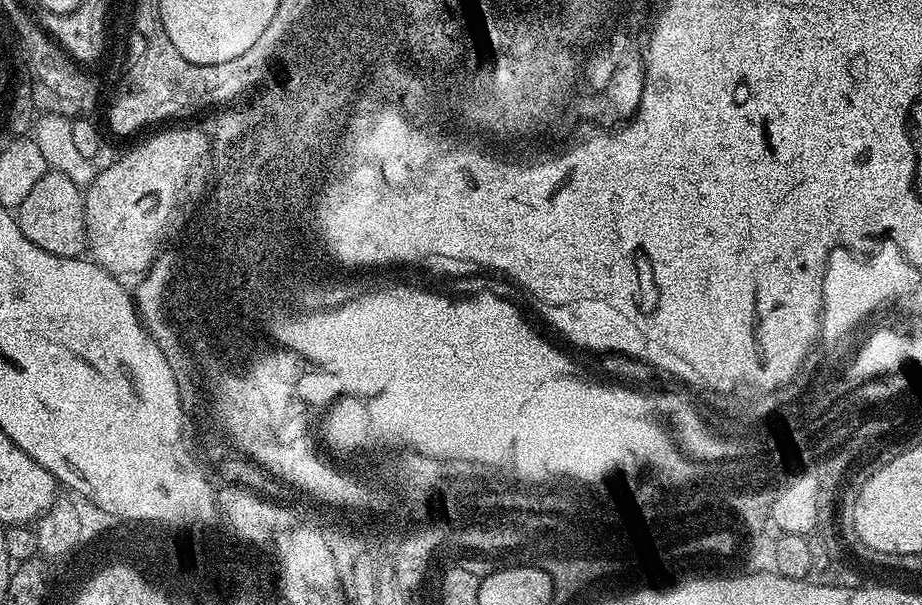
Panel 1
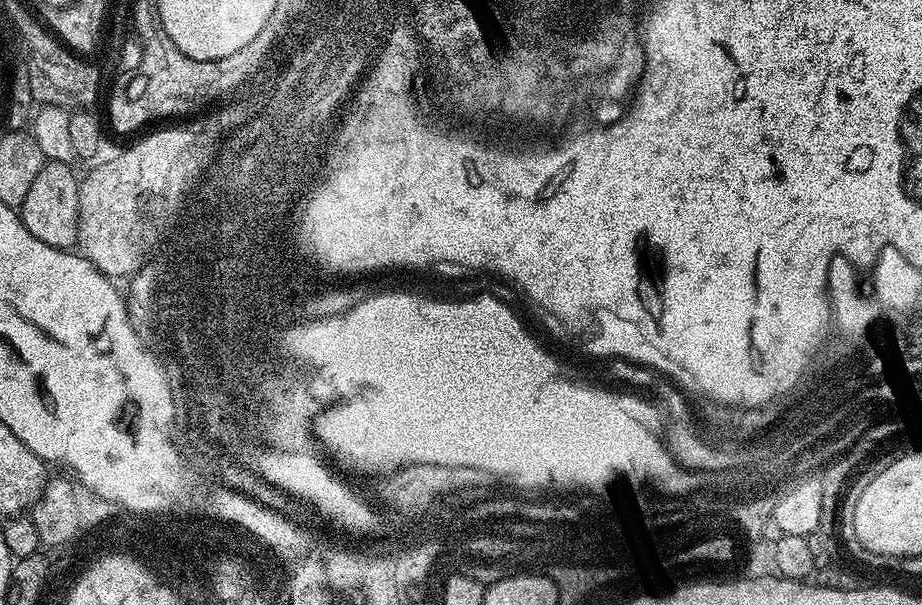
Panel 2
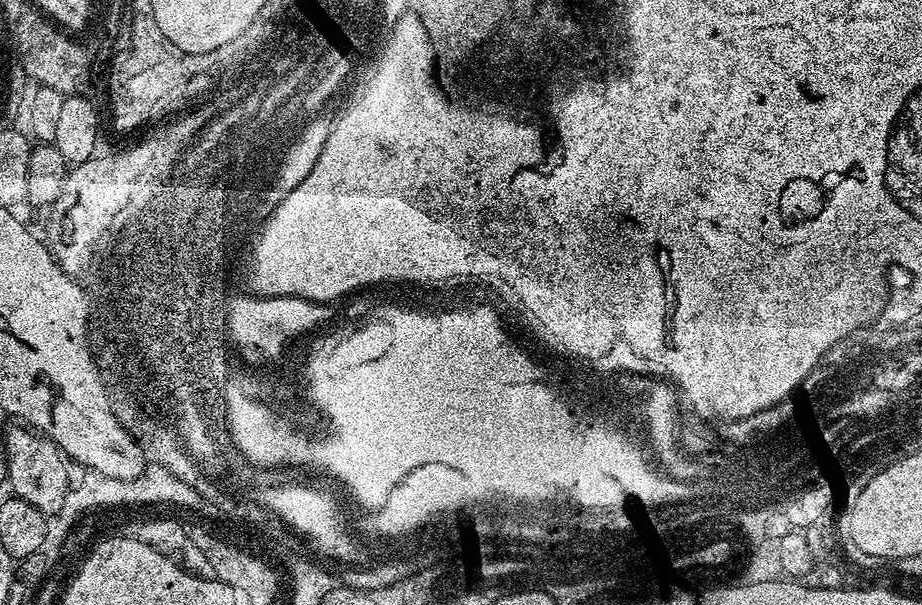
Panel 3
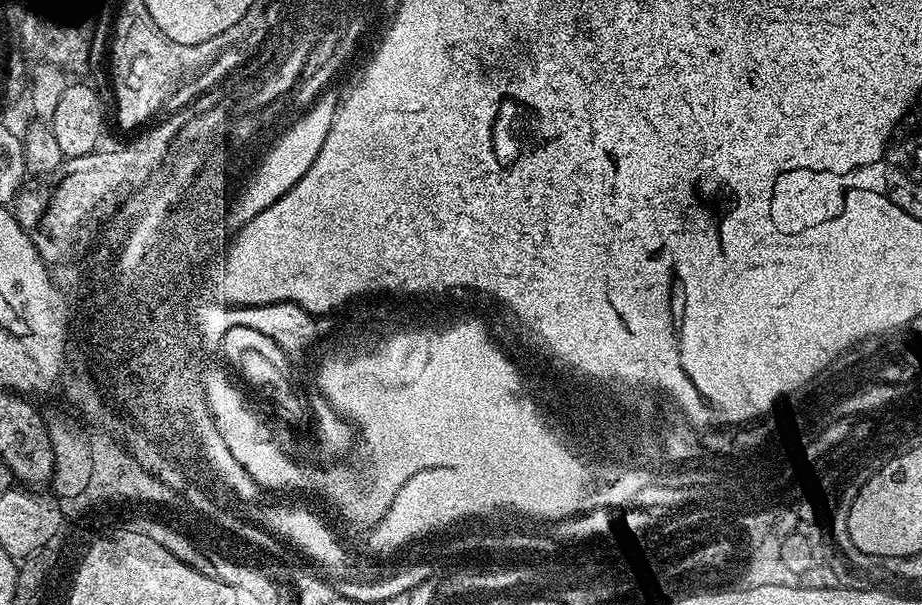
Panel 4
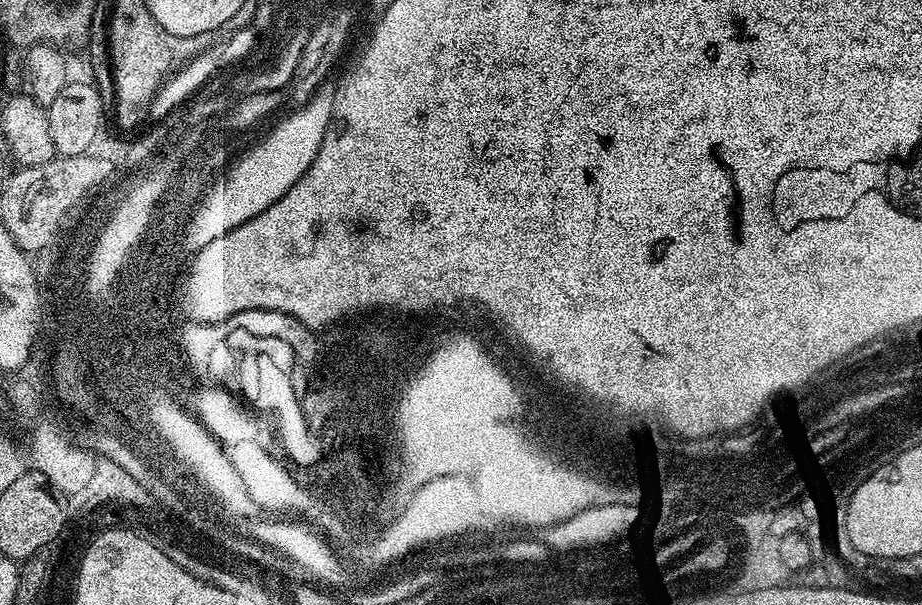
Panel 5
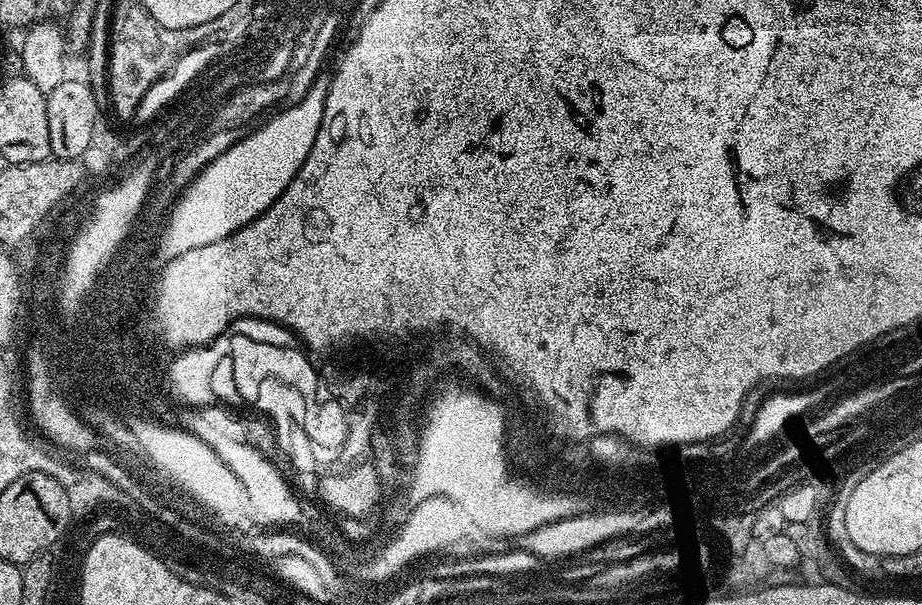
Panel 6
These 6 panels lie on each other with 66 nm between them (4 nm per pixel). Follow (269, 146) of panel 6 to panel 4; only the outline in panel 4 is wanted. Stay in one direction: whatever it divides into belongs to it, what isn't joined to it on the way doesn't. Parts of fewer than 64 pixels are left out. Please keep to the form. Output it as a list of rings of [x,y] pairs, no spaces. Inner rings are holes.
[[[323,91],[276,141],[272,149],[260,160],[260,165],[252,172],[252,177],[244,184],[240,197],[233,199],[230,204],[230,214],[236,219],[237,225],[245,224],[250,218],[262,214],[271,204],[276,202],[282,194],[289,192],[306,174],[321,150],[320,143],[328,129],[328,121],[332,119],[333,95]]]

